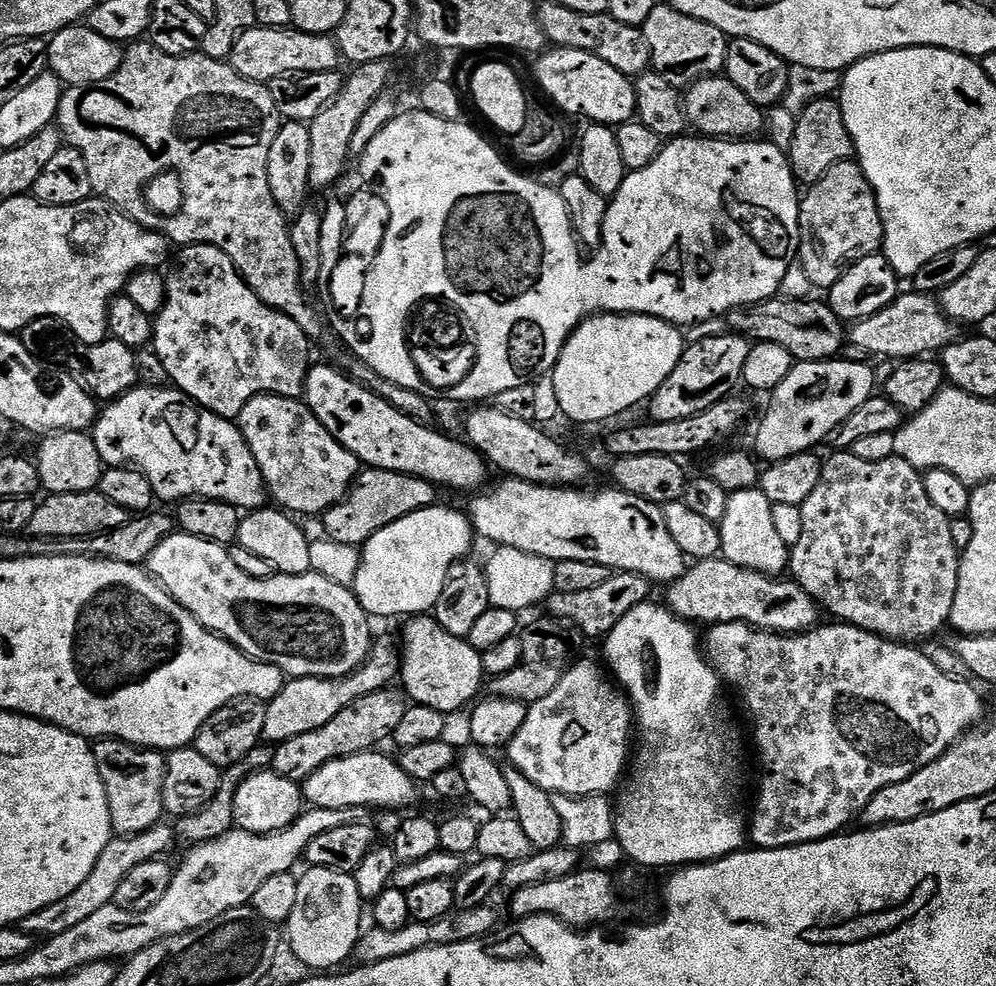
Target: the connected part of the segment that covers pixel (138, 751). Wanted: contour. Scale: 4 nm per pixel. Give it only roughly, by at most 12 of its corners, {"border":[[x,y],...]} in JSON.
{"border":[[97,740],[116,836],[165,819],[163,751]]}

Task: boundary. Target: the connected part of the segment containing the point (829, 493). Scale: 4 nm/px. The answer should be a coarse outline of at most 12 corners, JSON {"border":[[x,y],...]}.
{"border":[[836,450],[790,576],[893,642],[946,628],[961,553],[921,469]]}

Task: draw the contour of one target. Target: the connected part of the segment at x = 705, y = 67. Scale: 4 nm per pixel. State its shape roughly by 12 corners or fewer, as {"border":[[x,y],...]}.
{"border":[[660,2],[643,30],[675,88],[724,72],[718,26]]}

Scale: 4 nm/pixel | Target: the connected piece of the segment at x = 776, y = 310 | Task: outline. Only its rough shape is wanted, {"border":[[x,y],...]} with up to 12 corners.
{"border":[[773,298],[726,317],[793,361],[839,357],[846,328],[823,299]]}

